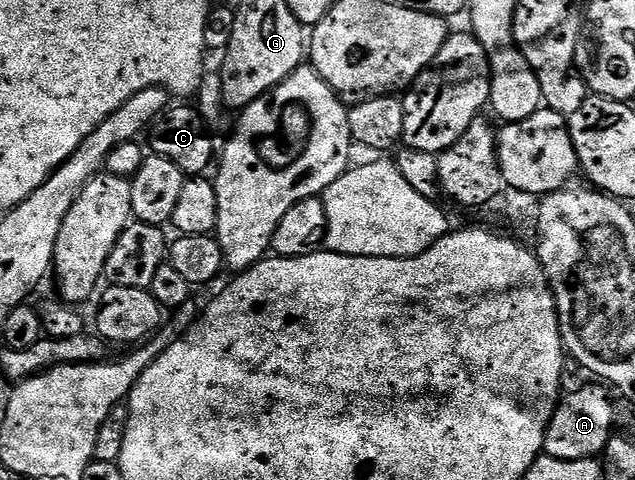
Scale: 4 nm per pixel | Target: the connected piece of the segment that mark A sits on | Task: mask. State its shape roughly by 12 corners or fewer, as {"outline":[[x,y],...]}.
{"outline":[[603,384],[561,396],[544,440],[558,460],[590,460],[614,435]]}

